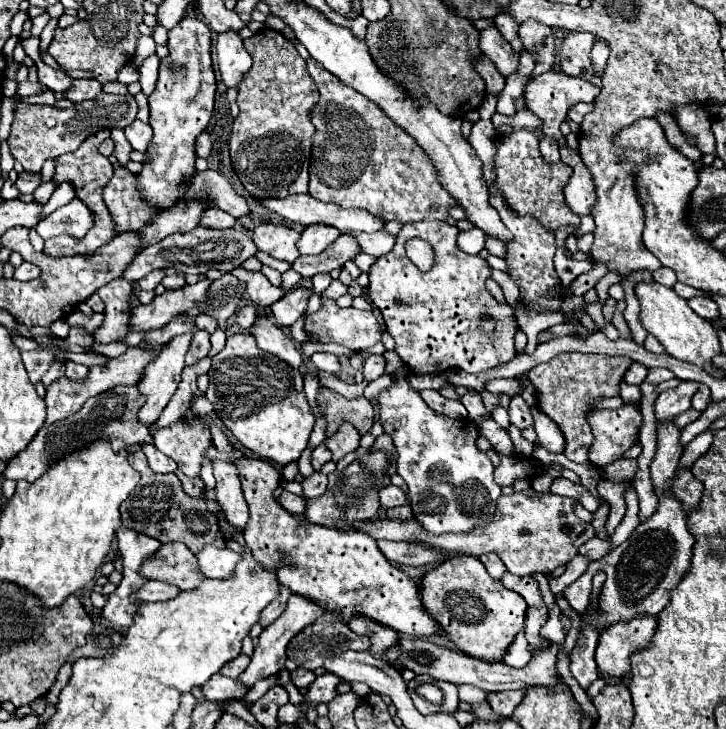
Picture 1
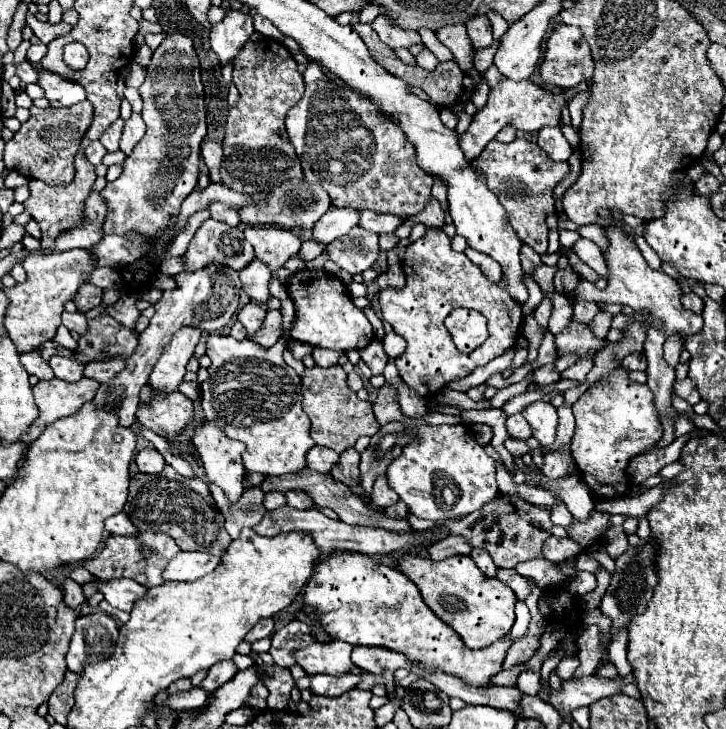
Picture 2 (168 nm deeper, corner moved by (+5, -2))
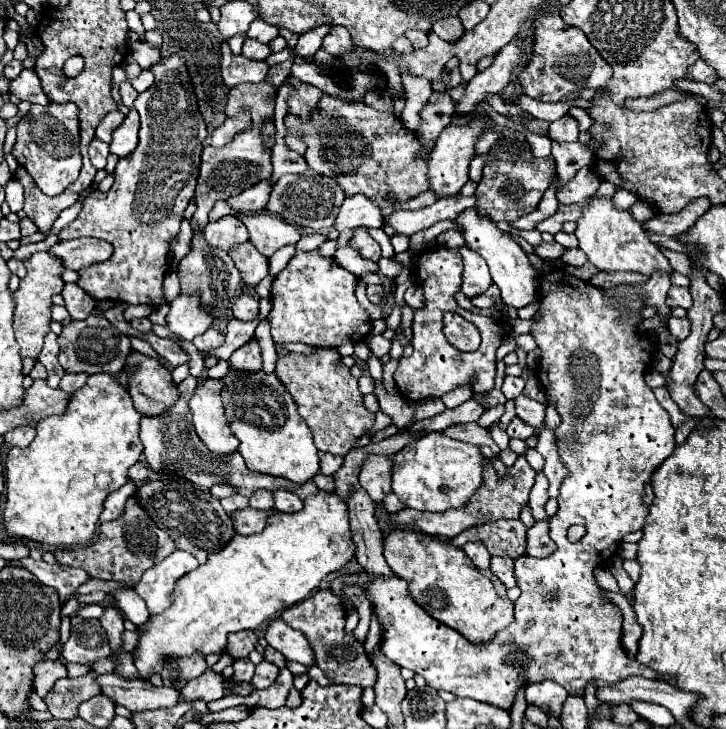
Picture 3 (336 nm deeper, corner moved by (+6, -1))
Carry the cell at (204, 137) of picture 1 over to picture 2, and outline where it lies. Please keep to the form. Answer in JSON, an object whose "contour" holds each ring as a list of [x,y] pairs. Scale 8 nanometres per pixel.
{"contour":[[[204,141],[200,147],[200,155],[204,159],[204,165],[209,169],[211,181],[220,182],[219,169],[222,162],[222,145],[216,141]]]}

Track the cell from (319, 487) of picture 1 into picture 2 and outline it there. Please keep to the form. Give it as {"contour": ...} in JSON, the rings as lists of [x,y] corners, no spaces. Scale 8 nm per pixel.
{"contour":[[[288,491],[286,493],[286,503],[294,509],[310,509],[314,505],[312,497],[306,495],[306,491]]]}

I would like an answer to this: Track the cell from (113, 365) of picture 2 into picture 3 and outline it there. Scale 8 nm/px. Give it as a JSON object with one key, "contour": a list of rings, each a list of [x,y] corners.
{"contour":[[[65,374],[65,376],[61,378],[59,388],[61,388],[63,392],[67,392],[67,394],[73,394],[75,390],[79,390],[79,388],[85,384],[87,378],[89,378],[89,374]]]}

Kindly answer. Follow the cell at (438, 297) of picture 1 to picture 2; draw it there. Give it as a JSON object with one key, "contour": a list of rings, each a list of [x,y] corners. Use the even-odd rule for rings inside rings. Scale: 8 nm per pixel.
{"contour":[[[426,227],[424,237],[406,245],[404,255],[406,285],[402,289],[380,289],[382,319],[388,321],[398,335],[406,339],[406,349],[396,357],[396,367],[402,379],[418,391],[422,397],[434,397],[448,381],[470,375],[476,367],[504,355],[516,345],[522,325],[522,307],[506,291],[504,279],[492,283],[478,265],[474,265],[464,253],[456,253],[450,247],[450,237],[438,227]],[[456,307],[468,307],[480,311],[488,319],[488,339],[470,353],[462,353],[448,329],[444,327],[446,315]]]}

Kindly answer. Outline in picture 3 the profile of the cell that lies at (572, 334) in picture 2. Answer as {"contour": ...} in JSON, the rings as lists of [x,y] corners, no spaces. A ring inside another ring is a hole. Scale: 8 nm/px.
{"contour":[[[555,268],[541,276],[539,286],[539,310],[533,316],[535,324],[531,328],[531,336],[541,350],[537,378],[545,388],[547,402],[553,404],[561,416],[561,424],[553,432],[557,438],[561,462],[565,462],[569,474],[559,488],[559,512],[549,520],[549,536],[557,544],[557,550],[543,560],[527,556],[515,560],[515,578],[517,586],[521,588],[521,596],[515,600],[513,622],[501,630],[501,634],[495,634],[489,642],[471,644],[453,628],[437,622],[421,606],[417,606],[407,592],[405,580],[399,576],[373,578],[367,574],[351,574],[337,578],[331,586],[331,590],[347,606],[347,612],[351,612],[353,606],[343,594],[343,582],[357,582],[363,586],[367,598],[373,604],[373,612],[385,626],[381,650],[389,660],[401,668],[409,668],[415,674],[421,674],[427,684],[437,690],[447,690],[455,696],[469,696],[475,700],[487,698],[487,702],[499,708],[511,708],[521,688],[525,688],[529,682],[543,682],[545,678],[559,682],[569,694],[581,696],[585,696],[585,686],[589,682],[595,682],[595,688],[601,688],[617,684],[627,676],[657,680],[653,670],[625,656],[619,642],[623,622],[621,610],[601,594],[593,574],[595,568],[603,566],[617,552],[625,534],[643,528],[649,514],[649,506],[643,502],[645,484],[651,480],[657,466],[661,466],[661,462],[675,450],[675,428],[669,422],[669,414],[665,414],[651,388],[645,384],[645,370],[651,366],[657,350],[653,340],[637,330],[645,320],[641,316],[641,310],[645,308],[645,304],[641,304],[641,290],[633,290],[631,284],[603,290],[569,274],[565,268]],[[573,524],[587,526],[587,534],[575,544],[567,540],[567,528]]]}

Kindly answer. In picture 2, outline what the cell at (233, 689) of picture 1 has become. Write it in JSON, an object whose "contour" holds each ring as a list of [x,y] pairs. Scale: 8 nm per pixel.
{"contour":[[[192,687],[190,691],[184,691],[180,695],[172,695],[168,697],[166,705],[174,711],[180,711],[180,709],[196,709],[196,707],[202,707],[208,699],[208,691],[202,691],[202,687]]]}

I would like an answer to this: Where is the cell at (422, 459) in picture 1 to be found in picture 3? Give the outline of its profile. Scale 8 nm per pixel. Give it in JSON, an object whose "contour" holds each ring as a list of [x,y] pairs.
{"contour":[[[439,432],[427,434],[395,454],[393,492],[405,506],[415,510],[445,512],[451,508],[461,508],[483,484],[481,464],[483,456],[479,446],[447,438]]]}

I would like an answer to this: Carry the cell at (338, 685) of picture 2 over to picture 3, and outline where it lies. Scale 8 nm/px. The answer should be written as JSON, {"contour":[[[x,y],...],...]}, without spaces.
{"contour":[[[321,588],[307,600],[291,606],[281,614],[281,618],[291,628],[301,630],[305,634],[309,646],[313,648],[315,664],[333,684],[355,684],[361,688],[375,684],[377,670],[365,652],[365,642],[359,642],[353,636],[353,632],[351,634],[345,632],[345,618],[347,618],[345,606],[341,606],[341,600],[329,588]]]}

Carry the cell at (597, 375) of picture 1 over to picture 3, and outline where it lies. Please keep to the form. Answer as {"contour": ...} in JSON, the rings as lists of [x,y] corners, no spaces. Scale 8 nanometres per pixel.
{"contour":[[[539,472],[537,478],[535,478],[535,486],[531,488],[531,496],[529,496],[529,508],[531,508],[531,514],[533,514],[535,522],[549,518],[549,516],[545,514],[545,502],[549,500],[547,486],[549,486],[549,482],[547,482],[545,474]]]}

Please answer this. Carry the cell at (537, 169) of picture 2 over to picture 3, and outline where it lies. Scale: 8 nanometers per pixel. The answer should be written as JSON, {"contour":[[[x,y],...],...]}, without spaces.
{"contour":[[[533,158],[531,162],[493,160],[483,168],[483,178],[475,192],[477,210],[481,210],[481,214],[485,216],[491,216],[493,222],[511,222],[523,214],[529,214],[539,206],[545,190],[551,184],[553,174],[555,174],[553,158]]]}

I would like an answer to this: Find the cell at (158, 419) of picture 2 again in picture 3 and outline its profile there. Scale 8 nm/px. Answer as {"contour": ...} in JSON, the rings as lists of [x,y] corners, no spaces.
{"contour":[[[131,350],[125,370],[133,372],[127,378],[127,390],[135,410],[143,416],[165,414],[177,402],[179,392],[171,380],[171,372],[157,358]]]}

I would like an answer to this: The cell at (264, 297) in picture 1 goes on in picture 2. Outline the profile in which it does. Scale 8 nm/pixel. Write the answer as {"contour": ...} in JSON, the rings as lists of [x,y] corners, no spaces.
{"contour":[[[254,259],[250,265],[246,265],[240,271],[242,289],[258,305],[266,305],[270,301],[270,297],[272,297],[270,291],[268,291],[270,277],[272,277],[272,271],[264,263],[260,263],[258,259]]]}

